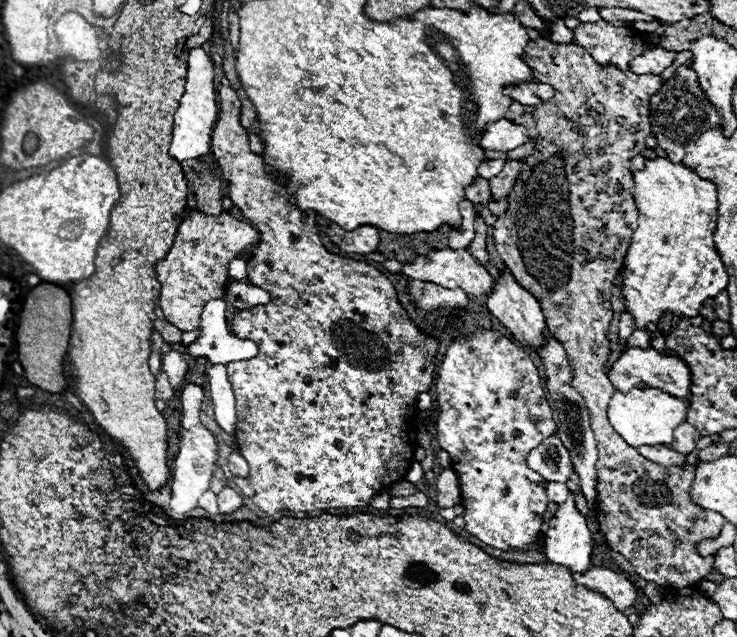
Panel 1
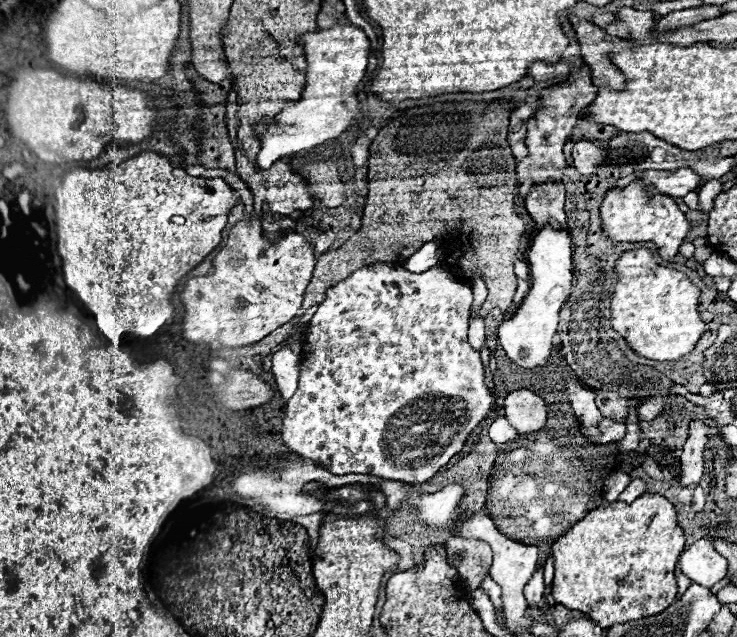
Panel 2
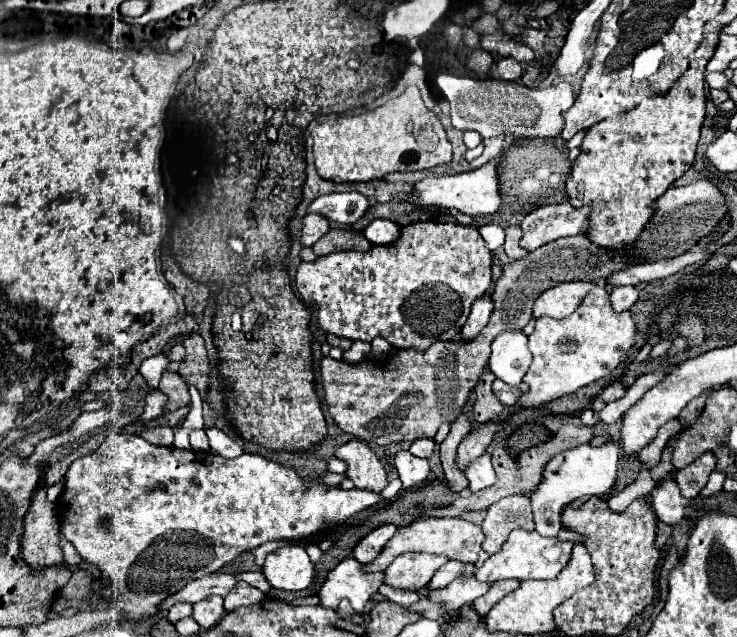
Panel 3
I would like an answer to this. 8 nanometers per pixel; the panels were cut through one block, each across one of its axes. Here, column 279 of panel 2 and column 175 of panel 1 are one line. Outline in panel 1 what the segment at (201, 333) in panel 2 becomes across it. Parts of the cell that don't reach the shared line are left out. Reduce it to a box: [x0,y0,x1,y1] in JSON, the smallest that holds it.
[156,208,258,332]

